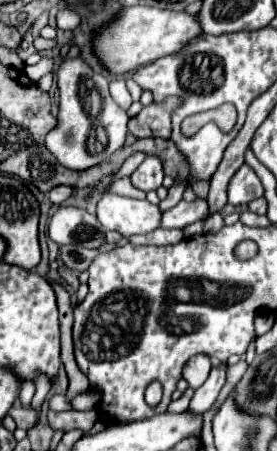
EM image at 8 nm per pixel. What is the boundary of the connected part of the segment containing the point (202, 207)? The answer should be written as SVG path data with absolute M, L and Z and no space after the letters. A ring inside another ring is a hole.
M198 199L194 203L180 201L176 207L162 213L162 229L184 229L186 225L208 215L206 199Z

